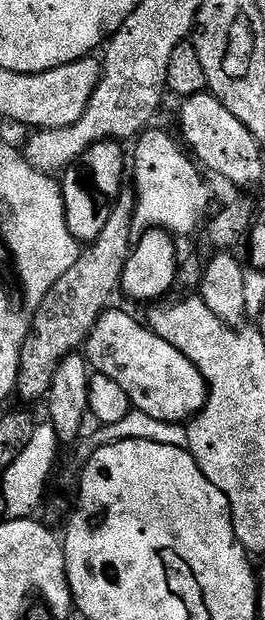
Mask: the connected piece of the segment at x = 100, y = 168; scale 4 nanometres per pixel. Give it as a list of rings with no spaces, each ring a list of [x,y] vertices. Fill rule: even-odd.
[[[117,141],[96,143],[61,174],[60,184],[66,204],[66,218],[72,235],[79,243],[94,241],[100,231],[104,231],[112,215],[112,207],[124,191],[122,180],[126,175],[128,177],[128,153],[122,148]]]

